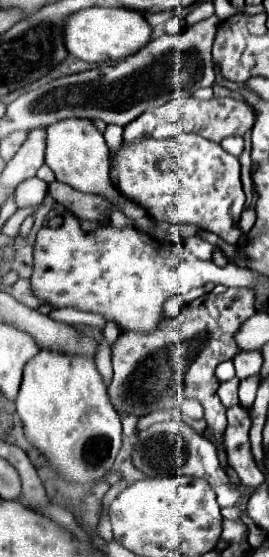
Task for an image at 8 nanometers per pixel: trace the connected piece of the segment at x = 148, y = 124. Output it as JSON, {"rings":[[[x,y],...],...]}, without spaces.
{"rings":[[[144,112],[136,120],[132,120],[132,124],[124,126],[124,140],[138,140],[150,136],[154,128],[156,128],[156,116],[152,112]]]}

